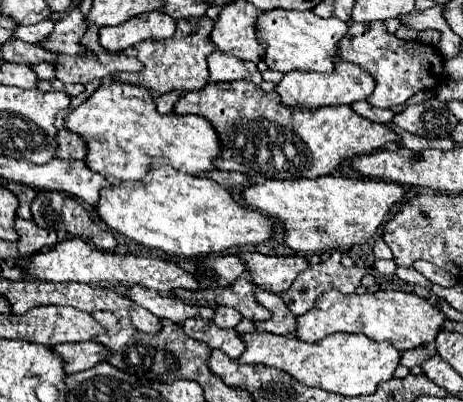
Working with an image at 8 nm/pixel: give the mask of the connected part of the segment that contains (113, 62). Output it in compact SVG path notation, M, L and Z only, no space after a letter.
M89 26L87 32L81 38L81 46L91 50L95 58L87 56L67 56L67 54L57 54L57 60L53 62L55 66L55 76L63 80L65 84L69 82L79 82L79 84L89 84L93 80L111 76L113 72L137 72L141 70L141 62L133 56L127 56L123 52L111 54L99 48L97 42L97 26Z

